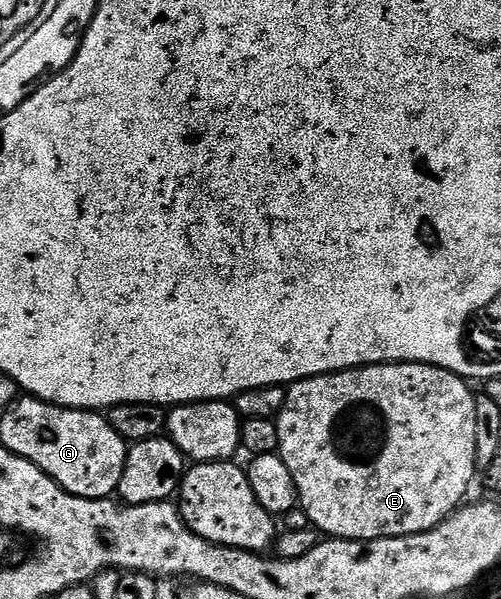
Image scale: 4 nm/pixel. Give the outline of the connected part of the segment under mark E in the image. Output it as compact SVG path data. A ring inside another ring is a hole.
M383 362L376 366L356 366L354 370L336 370L334 374L320 374L314 378L304 378L303 380L292 383L286 389L285 403L280 414L275 419L277 431L279 432L277 453L280 454L283 464L287 464L287 469L291 472L291 480L295 480L297 501L300 509L307 512L310 527L329 538L346 538L347 540L366 542L367 540L375 540L376 538L398 538L399 536L407 536L408 534L422 534L445 521L454 510L458 509L466 501L465 493L468 492L469 485L473 482L473 474L476 475L478 473L477 461L475 460L475 404L477 403L477 398L469 386L472 385L466 379L460 378L458 374L452 374L449 370L444 370L438 366L429 366L425 362Z

